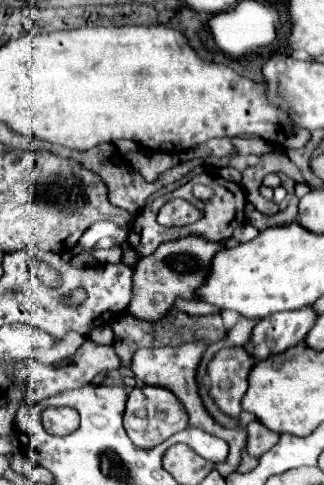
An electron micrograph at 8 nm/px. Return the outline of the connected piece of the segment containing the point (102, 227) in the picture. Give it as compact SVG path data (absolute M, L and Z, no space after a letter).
M96 222L82 234L78 244L72 248L72 254L80 254L82 250L90 250L100 238L106 238L106 236L114 238L116 244L124 244L128 240L128 232L122 230L118 224L114 224L114 222Z

